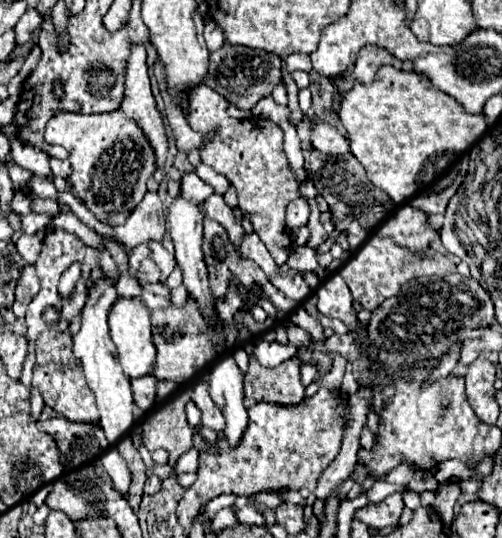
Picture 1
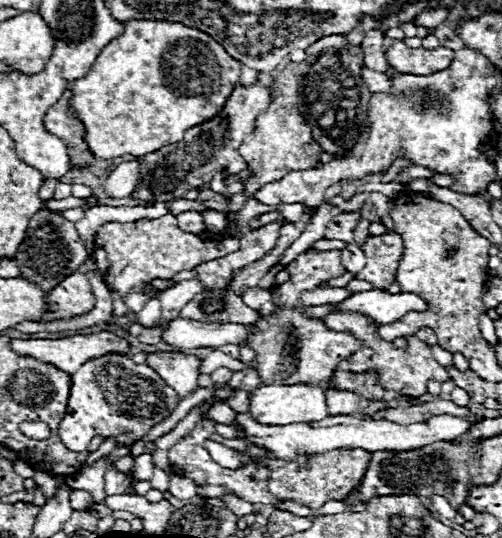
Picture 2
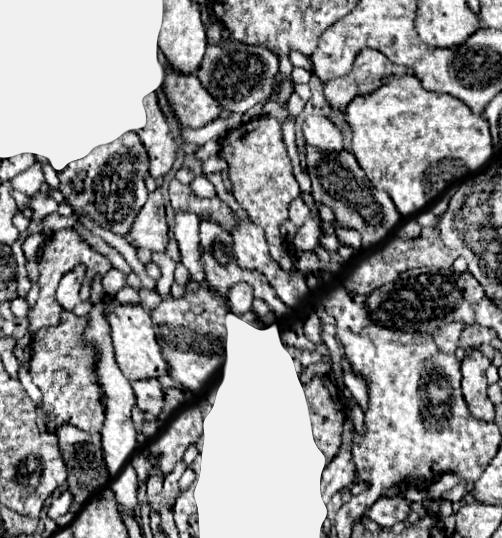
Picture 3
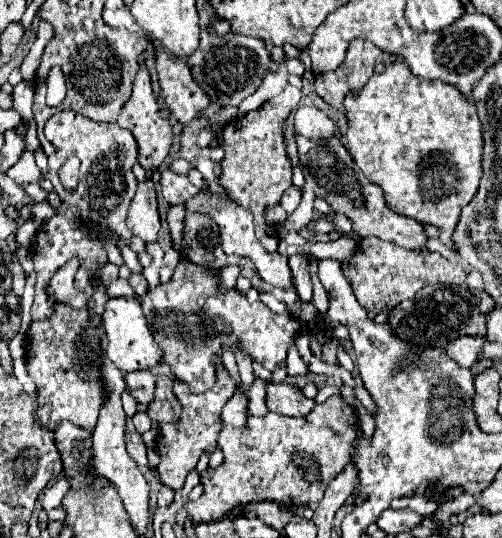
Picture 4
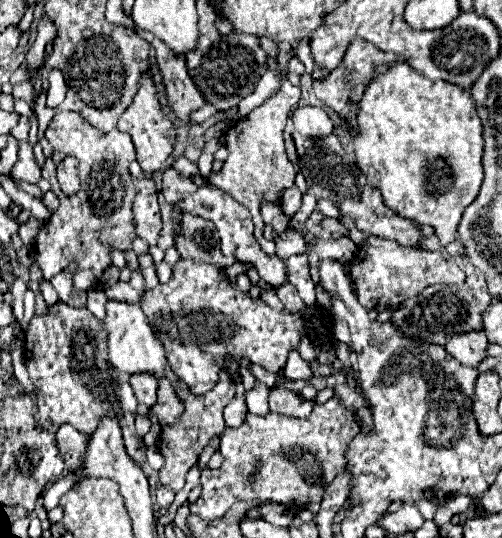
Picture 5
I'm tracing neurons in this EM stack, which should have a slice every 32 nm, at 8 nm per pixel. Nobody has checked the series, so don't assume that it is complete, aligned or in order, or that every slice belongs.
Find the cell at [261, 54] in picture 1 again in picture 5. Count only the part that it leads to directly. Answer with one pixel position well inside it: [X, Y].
[226, 68]

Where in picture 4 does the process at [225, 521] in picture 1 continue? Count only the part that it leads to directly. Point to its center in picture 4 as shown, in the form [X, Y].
[249, 529]

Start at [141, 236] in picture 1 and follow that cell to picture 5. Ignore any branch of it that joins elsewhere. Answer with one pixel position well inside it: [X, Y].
[148, 217]

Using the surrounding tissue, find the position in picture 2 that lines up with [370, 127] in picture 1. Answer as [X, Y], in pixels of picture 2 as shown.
[122, 133]

